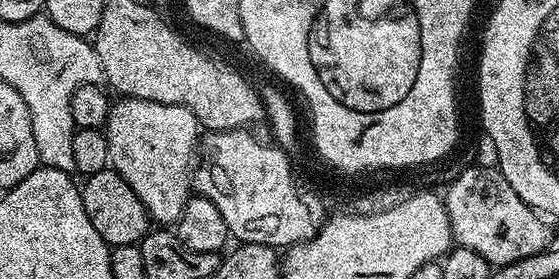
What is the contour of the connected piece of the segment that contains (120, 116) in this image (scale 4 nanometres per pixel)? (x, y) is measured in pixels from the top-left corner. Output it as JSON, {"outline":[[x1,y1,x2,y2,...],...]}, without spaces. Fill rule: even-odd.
{"outline":[[122,97,111,106,110,116,106,119,104,128,104,134,108,141,109,166,135,190,149,218,155,224,177,224,180,213,184,213,184,205,192,194,190,171,192,175,192,164,196,159,196,148,200,143,198,131,200,132,200,124,197,117,187,107,181,107,179,103,164,105,147,99]]}

